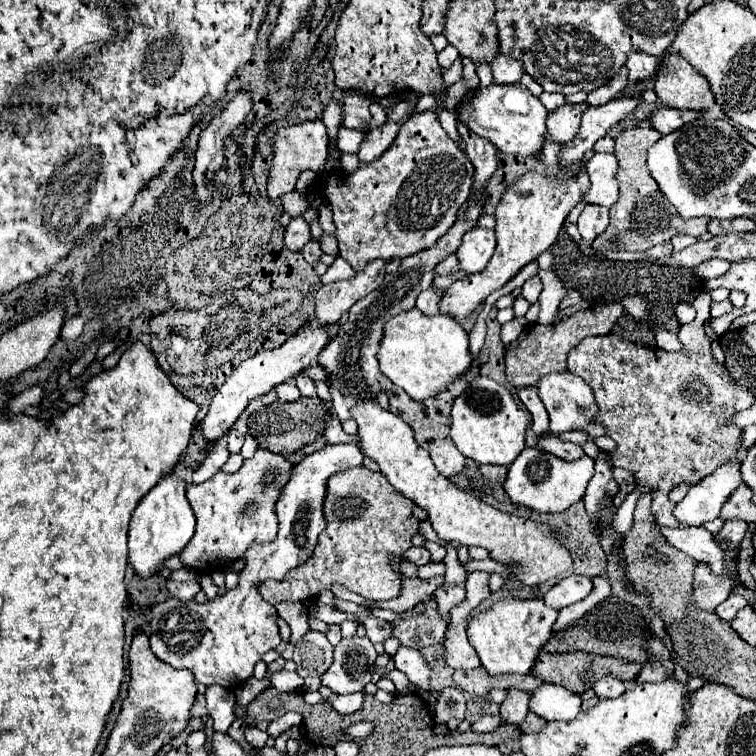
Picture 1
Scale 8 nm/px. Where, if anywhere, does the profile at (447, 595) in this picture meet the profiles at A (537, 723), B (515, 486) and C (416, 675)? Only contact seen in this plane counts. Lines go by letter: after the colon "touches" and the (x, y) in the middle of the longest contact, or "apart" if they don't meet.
A: apart
B: apart
C: apart

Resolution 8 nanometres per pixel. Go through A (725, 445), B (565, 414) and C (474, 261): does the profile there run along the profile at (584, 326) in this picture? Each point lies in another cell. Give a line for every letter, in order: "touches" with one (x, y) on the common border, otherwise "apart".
A: touches (578, 343)
B: touches (549, 374)
C: apart

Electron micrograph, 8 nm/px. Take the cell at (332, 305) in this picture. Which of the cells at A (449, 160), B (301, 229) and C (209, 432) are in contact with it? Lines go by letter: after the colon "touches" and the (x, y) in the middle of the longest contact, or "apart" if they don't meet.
A: touches (370, 262)
B: apart
C: touches (325, 326)

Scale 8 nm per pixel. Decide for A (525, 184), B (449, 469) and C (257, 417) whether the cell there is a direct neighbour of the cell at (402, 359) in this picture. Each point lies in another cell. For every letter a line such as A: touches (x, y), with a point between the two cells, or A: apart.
A: touches (450, 316)
B: touches (414, 399)
C: apart

